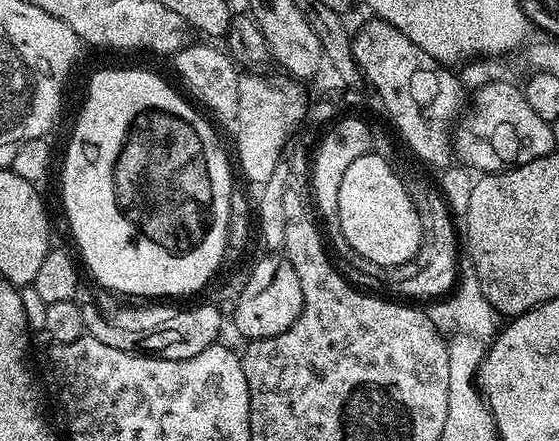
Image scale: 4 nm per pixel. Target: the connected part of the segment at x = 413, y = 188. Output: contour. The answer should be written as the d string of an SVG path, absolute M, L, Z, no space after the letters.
M408 167L405 171L402 171L402 178L404 187L410 193L412 203L416 206L416 211L420 215L420 224L424 232L422 233L422 241L420 242L420 252L416 255L415 259L405 267L393 267L387 272L388 287L396 294L396 297L404 301L420 301L416 299L436 301L441 297L447 296L458 282L458 263L456 267L456 231L452 228L454 219L450 214L450 208L439 186L437 186L433 180L431 183L426 176L419 175L412 167Z

